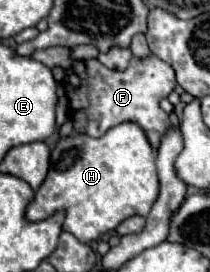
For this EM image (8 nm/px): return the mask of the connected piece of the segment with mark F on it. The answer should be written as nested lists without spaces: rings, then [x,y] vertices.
[[[47,48],[37,50],[33,60],[49,66],[49,68],[63,68],[67,72],[65,78],[65,96],[69,100],[69,112],[73,128],[77,134],[87,134],[93,138],[103,136],[109,128],[123,124],[123,122],[135,122],[143,128],[149,144],[153,150],[159,148],[163,134],[169,132],[169,116],[161,110],[159,102],[167,98],[175,90],[175,72],[169,64],[161,62],[155,54],[149,54],[145,58],[131,58],[127,70],[109,70],[105,68],[97,58],[91,60],[75,60],[71,58],[71,48]]]

